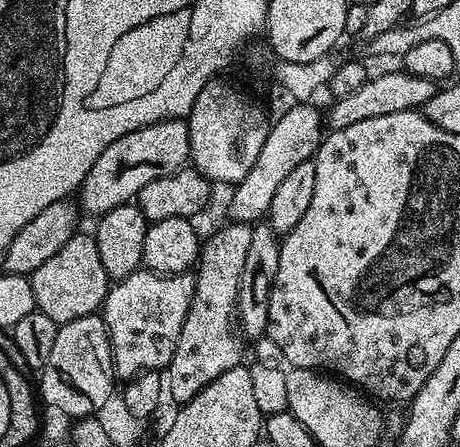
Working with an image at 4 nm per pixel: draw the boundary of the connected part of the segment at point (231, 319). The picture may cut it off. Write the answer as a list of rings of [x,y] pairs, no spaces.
[[[227,222],[227,227],[222,227],[210,240],[203,242],[196,264],[194,275],[194,296],[192,305],[188,309],[188,317],[184,317],[184,329],[180,329],[180,341],[176,345],[176,353],[172,353],[172,361],[168,368],[168,395],[175,399],[175,404],[181,405],[192,401],[200,389],[204,389],[220,373],[239,366],[242,359],[243,336],[236,326],[238,313],[238,286],[240,275],[244,273],[244,261],[248,254],[248,244],[252,238],[252,226],[249,223]]]

